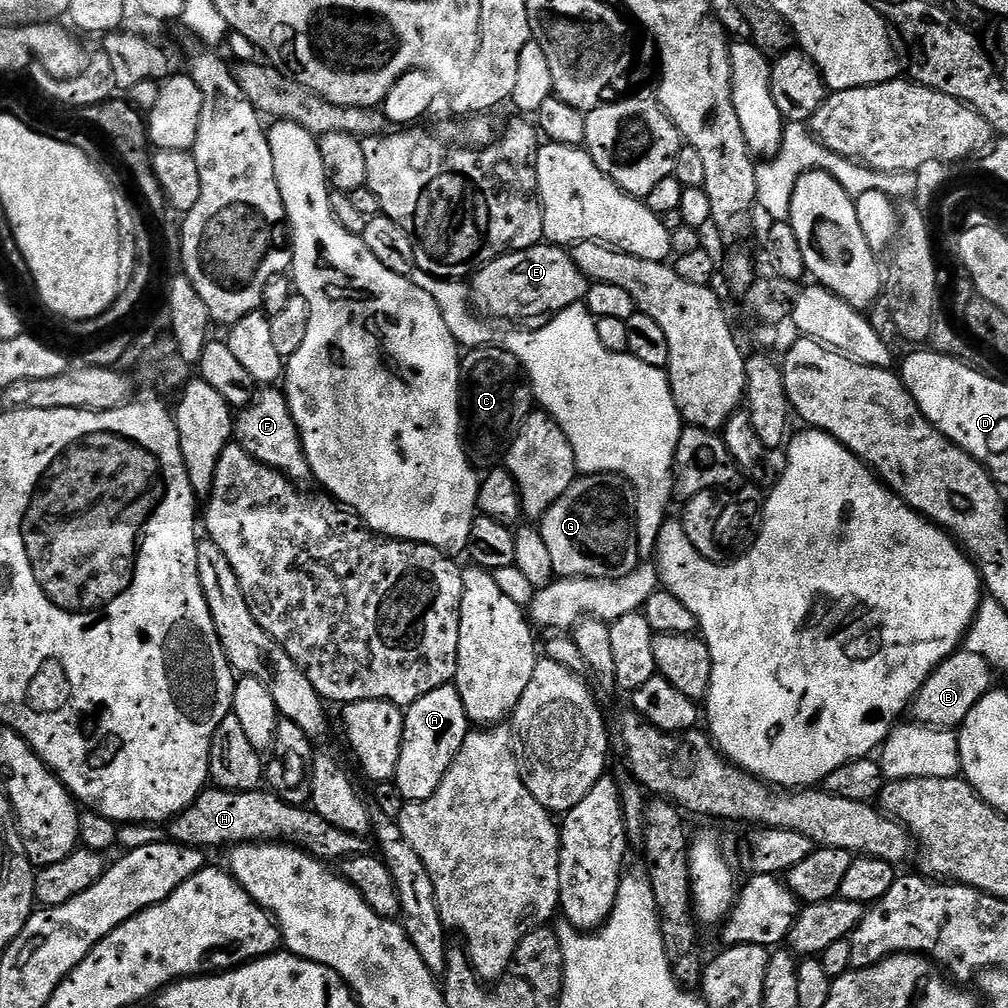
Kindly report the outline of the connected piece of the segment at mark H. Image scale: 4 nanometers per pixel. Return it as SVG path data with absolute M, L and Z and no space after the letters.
M205 787L200 797L186 806L184 812L179 812L167 828L175 843L201 850L220 848L223 844L235 846L284 841L303 848L315 860L325 862L343 862L350 856L362 856L369 851L369 841L365 837L338 830L338 826L326 822L326 818L313 812L311 807L288 804L271 790L227 792L225 788Z

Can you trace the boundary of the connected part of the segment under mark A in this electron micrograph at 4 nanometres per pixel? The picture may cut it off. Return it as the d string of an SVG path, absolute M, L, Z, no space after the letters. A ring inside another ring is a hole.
M452 684L438 686L438 690L430 690L430 694L426 694L415 700L413 704L407 705L404 714L402 754L398 758L398 770L394 781L394 787L405 796L403 798L405 801L425 800L430 798L430 794L434 794L434 790L438 790L446 770L450 770L450 766L456 761L458 750L462 750L462 742L468 737L469 731L470 721L462 706L462 698Z

